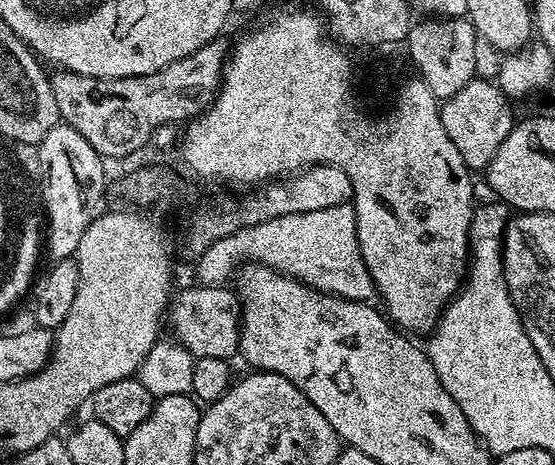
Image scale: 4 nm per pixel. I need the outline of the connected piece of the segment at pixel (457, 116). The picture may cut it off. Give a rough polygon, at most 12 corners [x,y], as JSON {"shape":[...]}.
{"shape":[[493,79],[441,101],[452,146],[485,170],[516,115]]}

